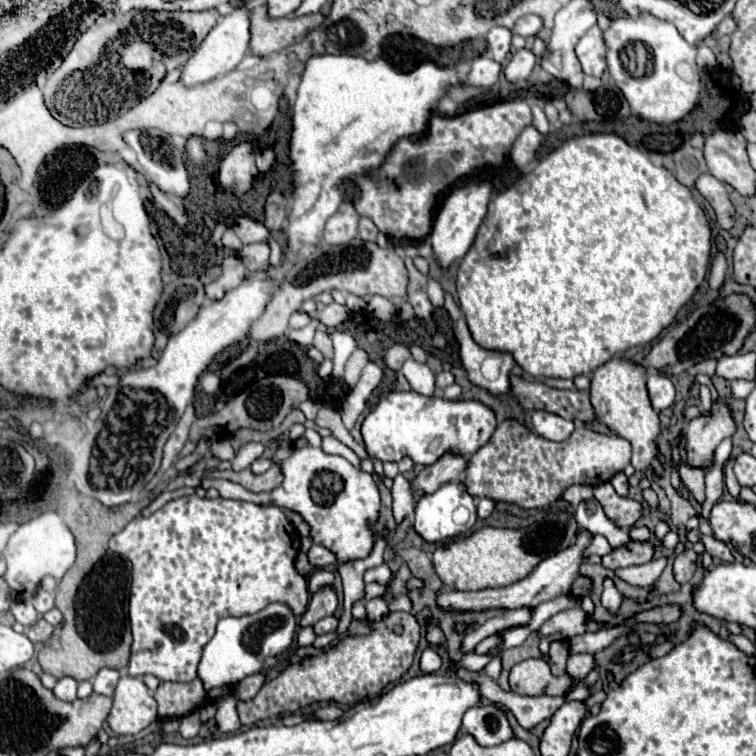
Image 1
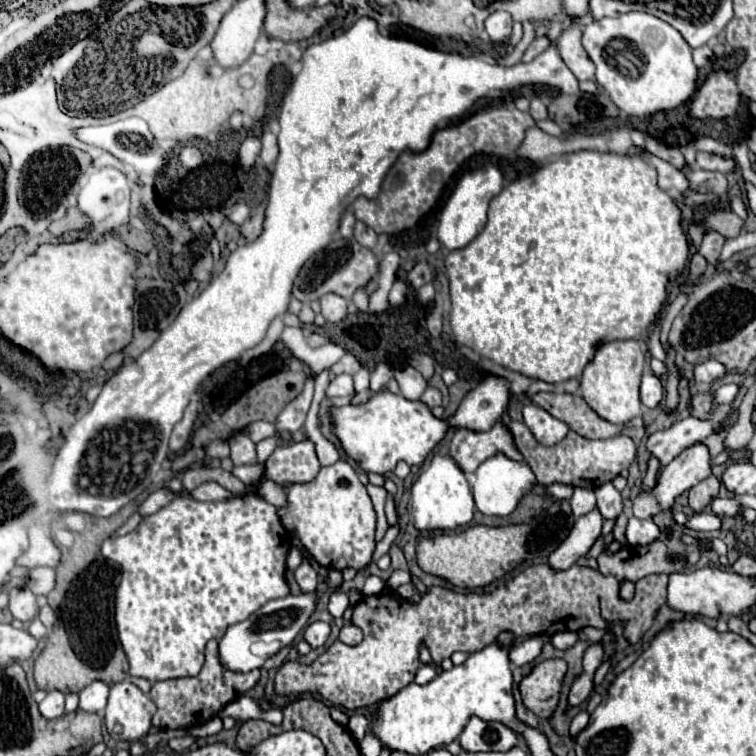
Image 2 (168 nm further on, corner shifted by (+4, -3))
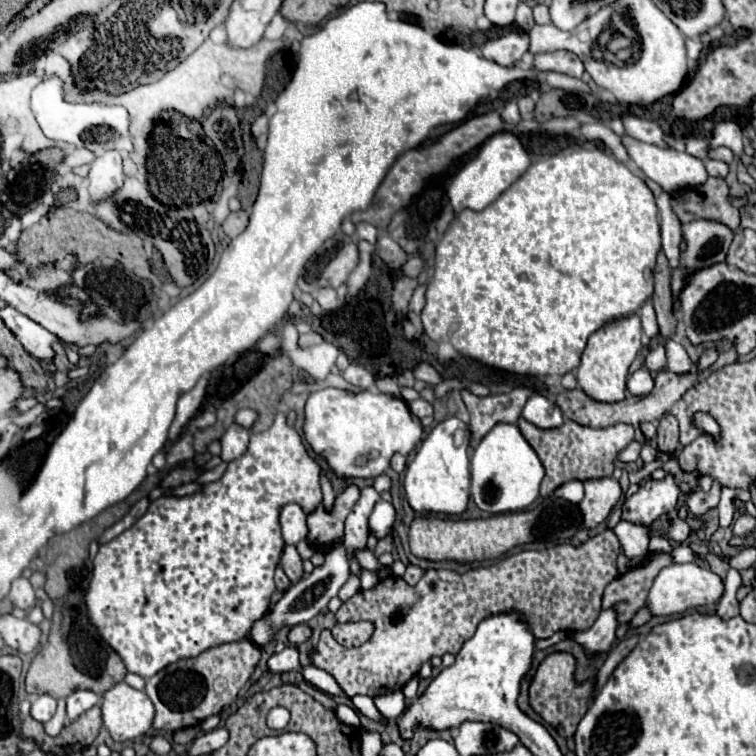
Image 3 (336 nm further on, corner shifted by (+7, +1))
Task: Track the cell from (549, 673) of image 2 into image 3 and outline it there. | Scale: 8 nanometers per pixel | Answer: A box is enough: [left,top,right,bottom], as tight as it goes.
[529,652,593,738]

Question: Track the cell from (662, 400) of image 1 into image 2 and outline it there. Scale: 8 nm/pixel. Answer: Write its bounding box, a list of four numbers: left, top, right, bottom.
[640,374,664,408]

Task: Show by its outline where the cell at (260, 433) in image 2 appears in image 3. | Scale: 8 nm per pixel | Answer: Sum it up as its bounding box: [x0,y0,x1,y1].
[235,408,257,430]

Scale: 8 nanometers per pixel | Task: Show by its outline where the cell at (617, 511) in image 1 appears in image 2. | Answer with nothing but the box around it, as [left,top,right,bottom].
[634,444,710,518]

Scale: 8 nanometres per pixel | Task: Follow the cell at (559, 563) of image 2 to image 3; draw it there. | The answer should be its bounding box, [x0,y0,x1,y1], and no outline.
[579,478,621,528]

